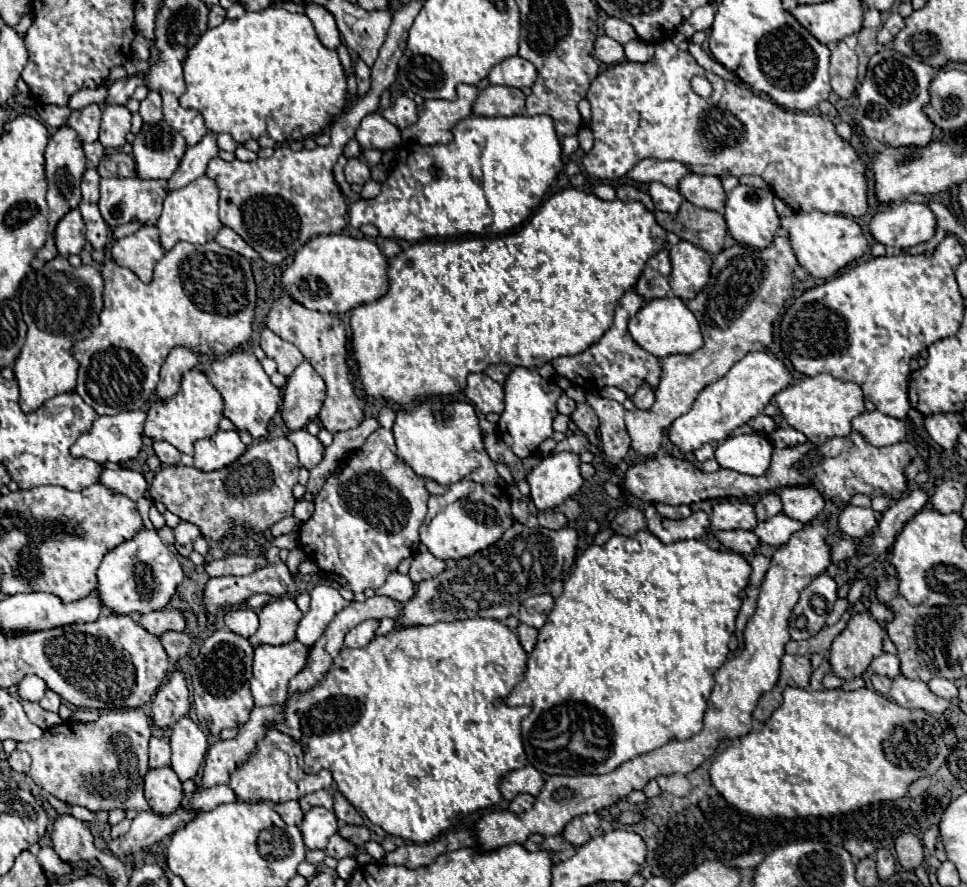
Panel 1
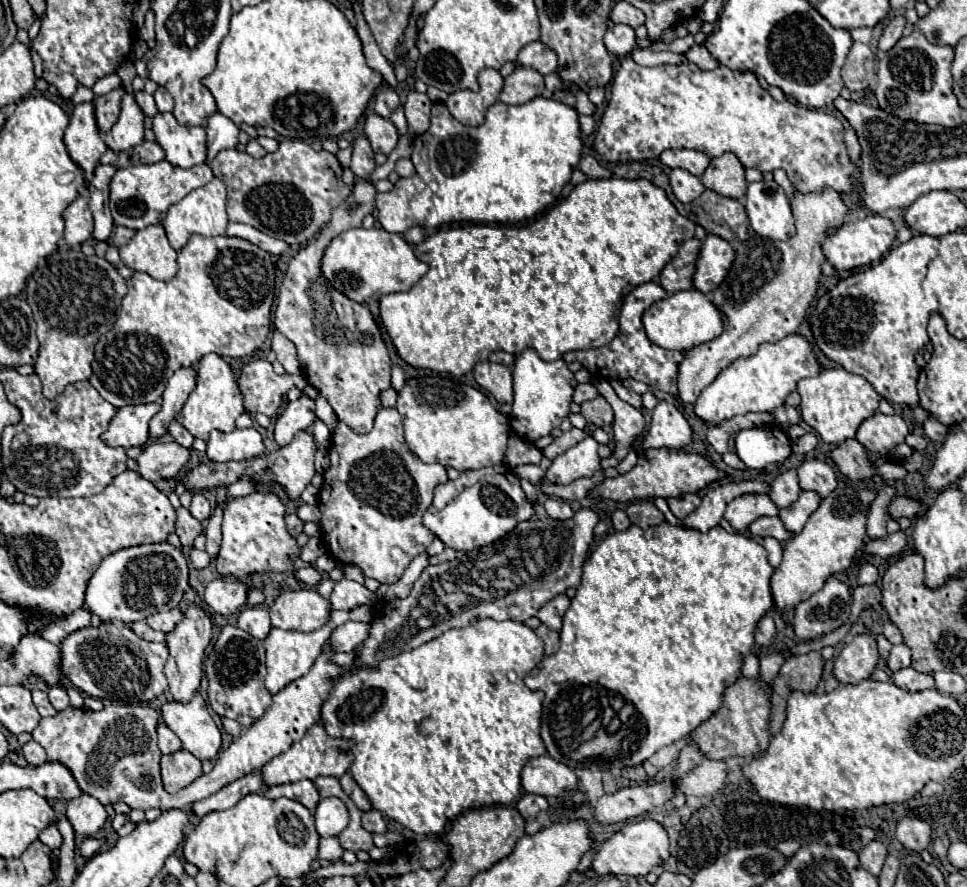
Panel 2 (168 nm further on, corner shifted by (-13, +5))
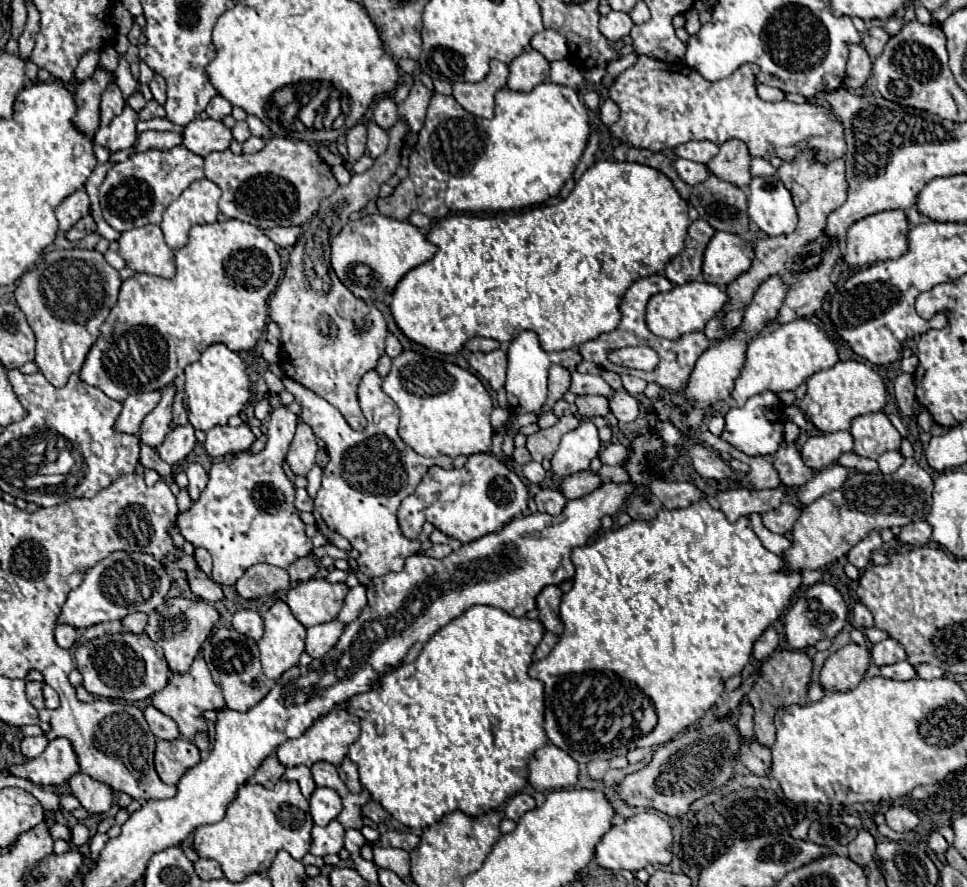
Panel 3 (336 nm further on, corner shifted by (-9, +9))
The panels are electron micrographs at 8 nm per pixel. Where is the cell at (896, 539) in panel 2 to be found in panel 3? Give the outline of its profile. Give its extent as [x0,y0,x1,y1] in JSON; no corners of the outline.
[899,521,931,547]

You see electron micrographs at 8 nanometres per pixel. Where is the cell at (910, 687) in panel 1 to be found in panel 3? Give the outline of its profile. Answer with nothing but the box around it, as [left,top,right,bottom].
[879,661,917,681]

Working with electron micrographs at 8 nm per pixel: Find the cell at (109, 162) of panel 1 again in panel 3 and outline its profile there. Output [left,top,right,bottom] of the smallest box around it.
[135,131,181,151]

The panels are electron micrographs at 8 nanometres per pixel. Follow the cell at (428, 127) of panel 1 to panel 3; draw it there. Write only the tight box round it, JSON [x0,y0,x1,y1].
[453,61,509,119]

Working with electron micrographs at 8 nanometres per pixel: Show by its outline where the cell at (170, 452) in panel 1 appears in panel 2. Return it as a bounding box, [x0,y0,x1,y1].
[169,421,193,449]

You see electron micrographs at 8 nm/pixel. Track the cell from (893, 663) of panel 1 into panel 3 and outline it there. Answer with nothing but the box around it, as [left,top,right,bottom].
[871,639,905,665]

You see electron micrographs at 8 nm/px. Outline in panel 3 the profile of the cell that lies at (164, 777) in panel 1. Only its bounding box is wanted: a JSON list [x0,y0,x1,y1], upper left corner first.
[155,737,201,785]

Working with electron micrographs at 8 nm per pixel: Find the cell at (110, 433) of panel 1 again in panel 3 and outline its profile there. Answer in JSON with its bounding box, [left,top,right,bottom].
[115,391,161,435]

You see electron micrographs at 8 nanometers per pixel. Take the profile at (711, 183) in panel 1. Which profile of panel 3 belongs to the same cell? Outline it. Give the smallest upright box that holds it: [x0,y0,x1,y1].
[707,139,751,189]

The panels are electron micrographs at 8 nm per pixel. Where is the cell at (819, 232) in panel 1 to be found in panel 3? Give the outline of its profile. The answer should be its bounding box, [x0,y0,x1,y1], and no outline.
[843,211,909,265]

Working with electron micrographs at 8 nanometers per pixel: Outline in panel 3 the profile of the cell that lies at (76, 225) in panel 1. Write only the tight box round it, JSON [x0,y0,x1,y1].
[55,189,89,231]

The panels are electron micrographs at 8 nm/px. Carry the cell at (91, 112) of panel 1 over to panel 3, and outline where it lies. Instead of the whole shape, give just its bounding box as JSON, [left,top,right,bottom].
[101,83,125,125]

